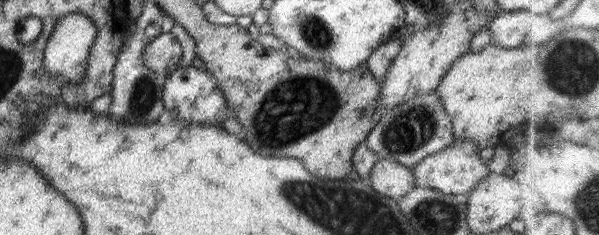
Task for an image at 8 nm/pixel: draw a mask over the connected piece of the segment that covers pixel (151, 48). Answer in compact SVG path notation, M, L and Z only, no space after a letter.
M171 31L158 34L143 48L143 64L160 75L176 69L183 56L182 44Z

